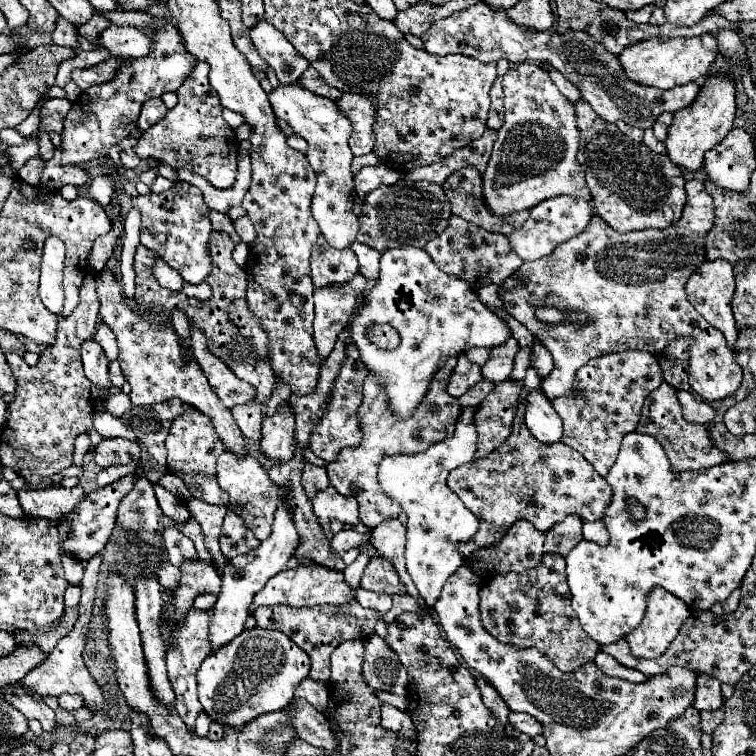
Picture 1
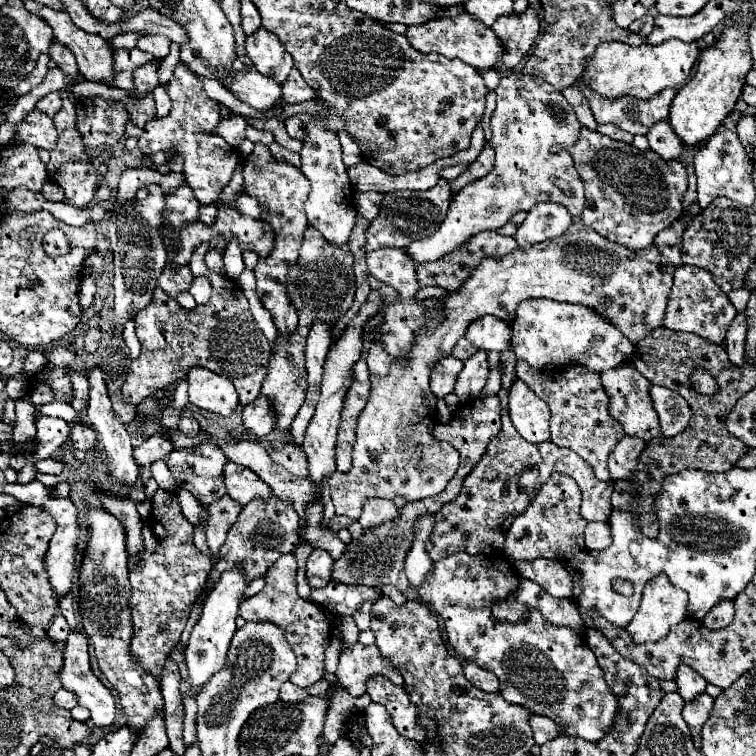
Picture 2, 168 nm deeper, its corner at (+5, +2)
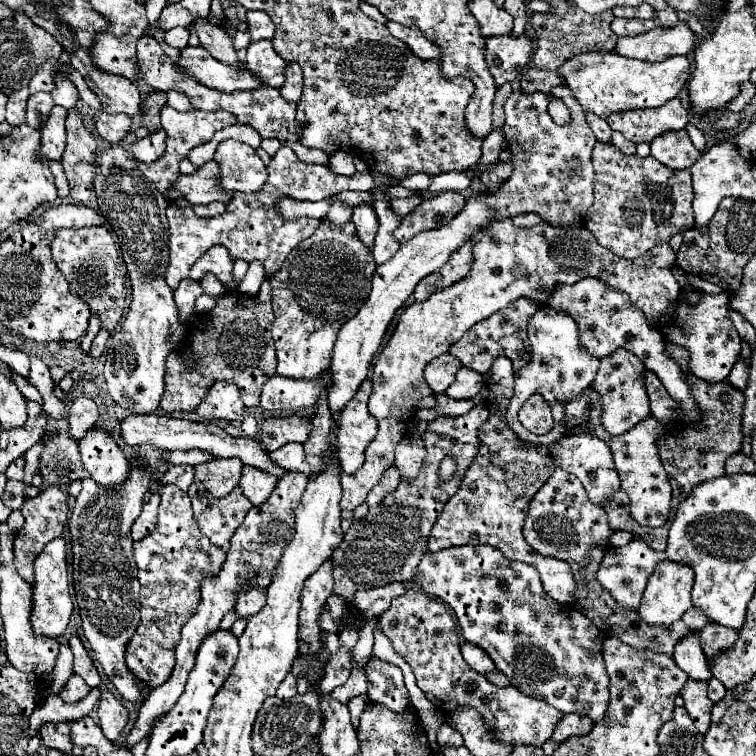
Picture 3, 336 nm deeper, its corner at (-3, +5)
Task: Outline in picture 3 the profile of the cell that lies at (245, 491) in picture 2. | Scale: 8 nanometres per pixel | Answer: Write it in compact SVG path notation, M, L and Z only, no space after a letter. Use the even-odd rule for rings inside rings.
M242 466L242 476L238 486L254 506L260 506L268 498L268 494L276 488L276 484L278 484L276 476L256 470L252 466Z

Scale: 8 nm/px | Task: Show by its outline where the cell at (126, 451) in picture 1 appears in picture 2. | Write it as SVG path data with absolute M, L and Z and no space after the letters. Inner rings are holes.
M78 421L70 427L70 441L74 445L74 449L80 451L88 451L94 447L96 441L96 431L86 423L86 421Z

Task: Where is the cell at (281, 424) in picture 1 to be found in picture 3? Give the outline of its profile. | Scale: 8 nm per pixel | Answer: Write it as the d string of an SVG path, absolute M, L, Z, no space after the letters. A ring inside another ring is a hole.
M322 222L310 238L288 254L284 266L270 280L276 316L272 326L278 356L276 374L312 380L330 366L336 334L366 302L374 270L376 262L370 256L370 250L358 240L352 222L346 226Z

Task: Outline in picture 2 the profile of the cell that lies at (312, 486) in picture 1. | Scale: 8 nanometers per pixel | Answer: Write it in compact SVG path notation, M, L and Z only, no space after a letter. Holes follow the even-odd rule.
M282 443L282 445L276 445L274 449L270 449L270 457L272 457L272 461L286 467L292 475L308 477L308 461L300 447L294 447L292 443Z

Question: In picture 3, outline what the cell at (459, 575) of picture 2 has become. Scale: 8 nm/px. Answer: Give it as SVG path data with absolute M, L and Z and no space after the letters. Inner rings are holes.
M456 546L440 552L424 554L418 574L414 578L420 590L428 596L446 602L462 628L466 642L480 646L498 666L502 674L510 678L510 684L520 692L544 700L560 712L576 712L600 722L608 710L608 674L602 660L604 634L572 606L560 606L560 602L548 598L542 588L536 568L524 562L508 560L500 550L492 546Z

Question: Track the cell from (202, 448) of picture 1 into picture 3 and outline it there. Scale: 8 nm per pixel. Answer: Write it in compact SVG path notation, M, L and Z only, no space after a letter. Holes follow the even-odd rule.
M214 458L194 468L194 482L204 484L214 498L224 498L238 486L240 468L240 458Z

